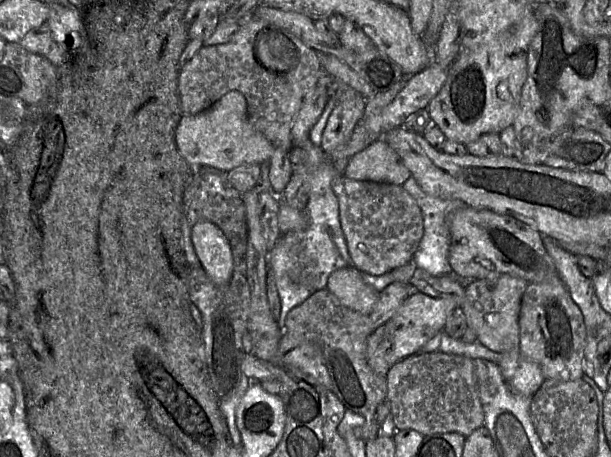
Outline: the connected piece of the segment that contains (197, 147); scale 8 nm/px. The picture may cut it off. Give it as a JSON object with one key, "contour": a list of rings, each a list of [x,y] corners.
{"contour":[[[238,91],[225,94],[202,113],[183,115],[176,130],[176,145],[187,162],[196,168],[209,166],[224,172],[246,164],[270,161],[274,145],[248,119],[247,101]]]}

